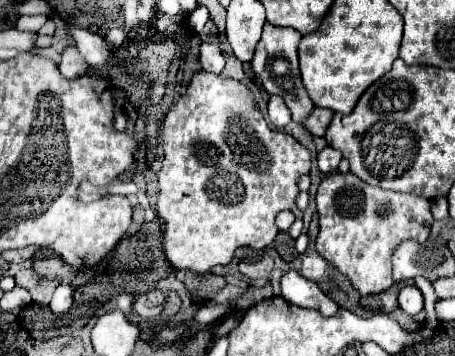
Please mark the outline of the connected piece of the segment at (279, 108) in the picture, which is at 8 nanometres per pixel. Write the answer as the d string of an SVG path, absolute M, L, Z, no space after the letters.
M270 96L268 102L268 118L276 128L284 128L286 124L290 124L290 108L286 106L286 102L282 102L282 98L278 96Z

